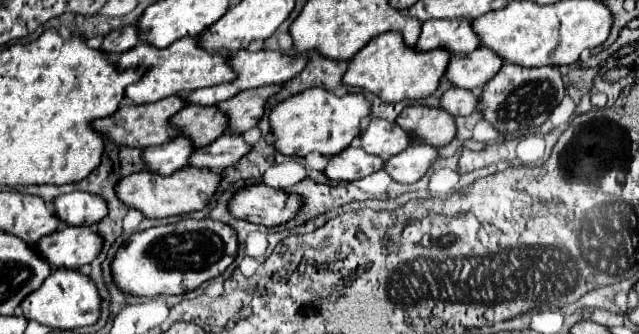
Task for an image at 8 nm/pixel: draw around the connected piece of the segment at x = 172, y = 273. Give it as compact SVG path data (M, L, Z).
M182 219L170 225L158 225L134 233L118 251L110 265L116 287L126 295L184 295L208 279L226 271L234 261L238 241L234 229L214 219Z

